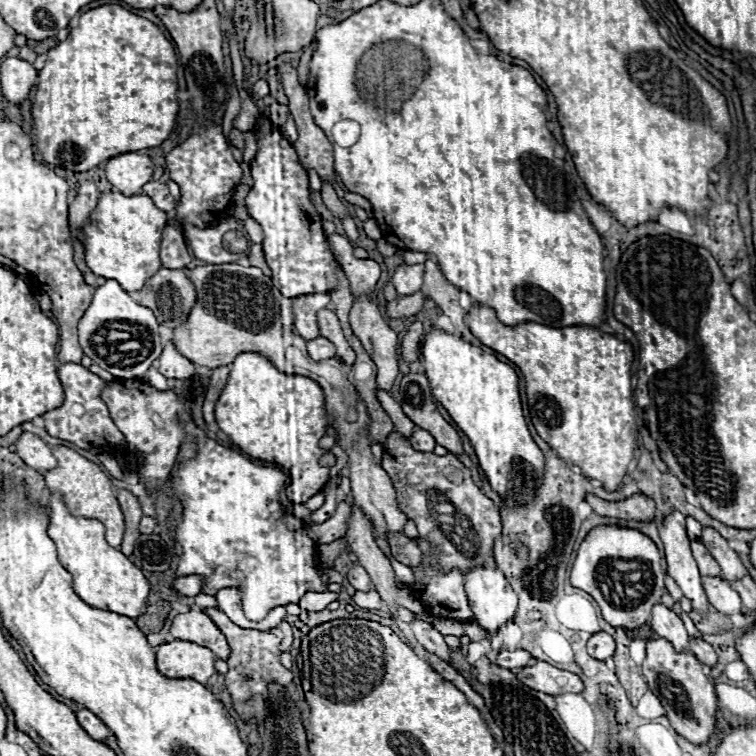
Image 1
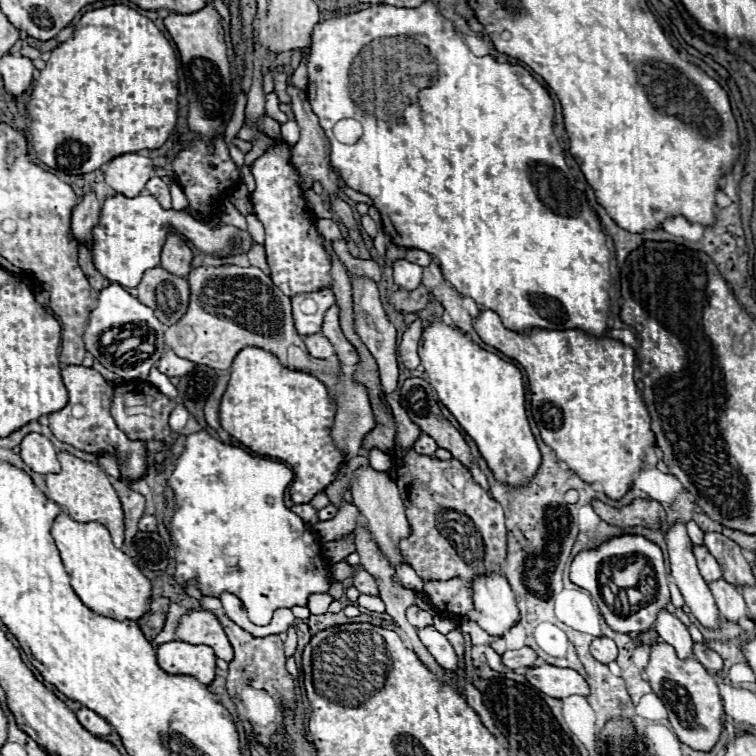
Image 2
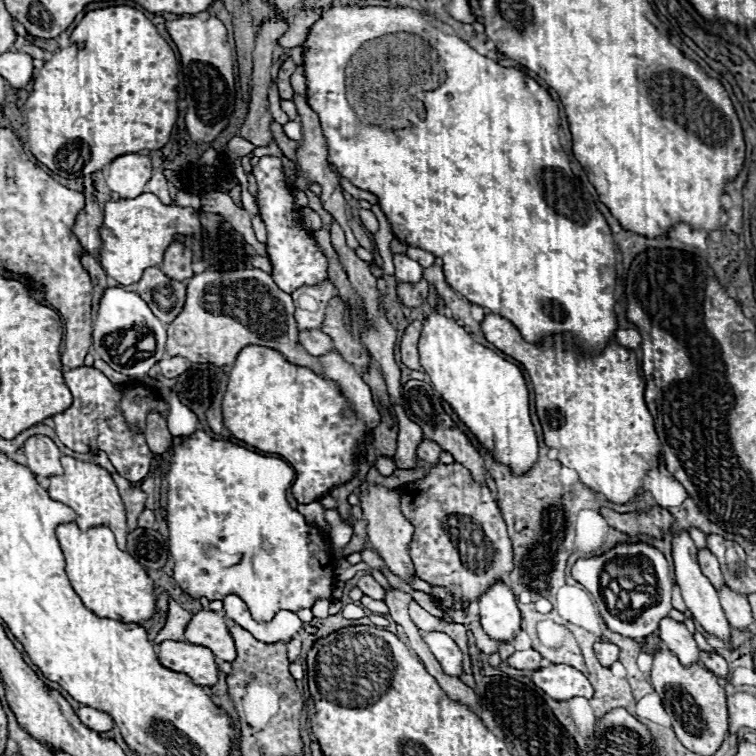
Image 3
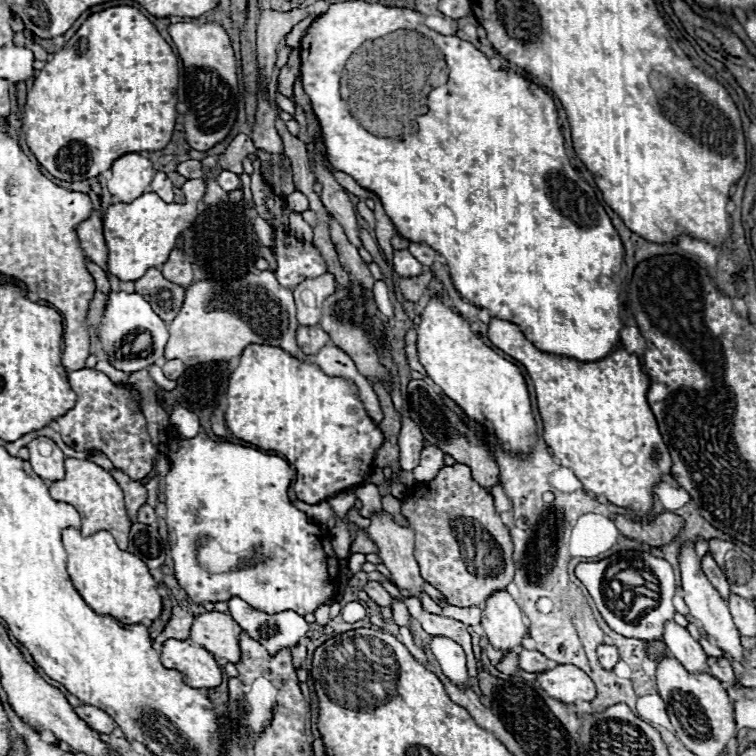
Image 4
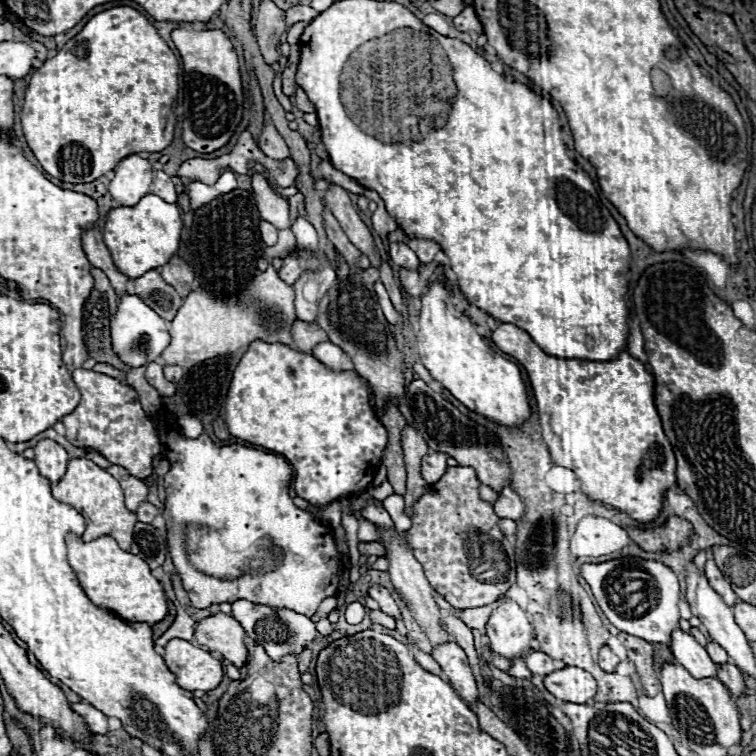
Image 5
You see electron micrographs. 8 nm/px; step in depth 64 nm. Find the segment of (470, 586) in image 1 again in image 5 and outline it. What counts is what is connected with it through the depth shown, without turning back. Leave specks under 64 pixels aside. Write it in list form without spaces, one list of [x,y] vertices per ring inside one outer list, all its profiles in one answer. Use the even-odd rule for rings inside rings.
[[[500,598],[500,606],[490,614],[486,624],[486,634],[490,648],[508,660],[524,658],[532,652],[530,640],[534,640],[534,628],[526,612],[512,600]]]

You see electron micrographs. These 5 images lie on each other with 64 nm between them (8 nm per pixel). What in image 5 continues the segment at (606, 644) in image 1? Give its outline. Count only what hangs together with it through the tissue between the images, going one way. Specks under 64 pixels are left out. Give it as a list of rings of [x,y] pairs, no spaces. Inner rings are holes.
[[[604,646],[604,648],[600,650],[598,664],[600,664],[600,668],[602,668],[604,672],[614,672],[616,666],[620,664],[620,658],[618,658],[618,656],[608,648],[608,646]]]

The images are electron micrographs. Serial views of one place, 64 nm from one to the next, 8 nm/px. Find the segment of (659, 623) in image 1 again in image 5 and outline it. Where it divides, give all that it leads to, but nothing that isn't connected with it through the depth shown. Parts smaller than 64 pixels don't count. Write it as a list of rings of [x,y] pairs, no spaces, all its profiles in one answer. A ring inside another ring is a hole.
[[[676,630],[672,634],[672,646],[670,646],[676,662],[684,666],[694,678],[716,678],[716,662],[708,656],[706,648],[700,646],[694,636]]]

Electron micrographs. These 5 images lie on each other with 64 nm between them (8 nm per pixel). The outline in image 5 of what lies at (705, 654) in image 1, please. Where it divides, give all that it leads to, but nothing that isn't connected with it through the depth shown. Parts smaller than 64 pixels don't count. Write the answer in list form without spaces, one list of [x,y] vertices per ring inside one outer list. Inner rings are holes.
[[[718,664],[718,680],[724,682],[724,686],[732,692],[732,696],[746,696],[746,684],[742,678],[742,672],[734,664]]]

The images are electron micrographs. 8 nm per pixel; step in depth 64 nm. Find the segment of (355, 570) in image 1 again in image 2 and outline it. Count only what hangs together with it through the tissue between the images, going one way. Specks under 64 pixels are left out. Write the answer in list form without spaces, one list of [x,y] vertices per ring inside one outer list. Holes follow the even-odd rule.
[[[356,570],[354,572],[354,586],[362,592],[362,594],[368,594],[368,596],[378,596],[378,584],[376,580],[366,572],[366,570]]]

